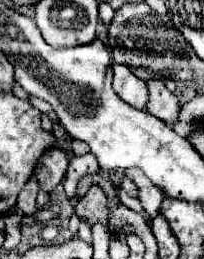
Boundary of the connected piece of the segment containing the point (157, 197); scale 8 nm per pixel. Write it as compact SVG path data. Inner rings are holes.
M125 170L125 174L137 184L139 188L139 200L141 200L141 206L151 214L159 214L159 206L163 202L163 192L147 178L141 174L141 170Z

